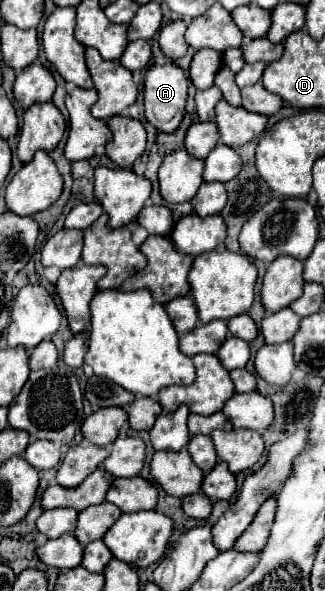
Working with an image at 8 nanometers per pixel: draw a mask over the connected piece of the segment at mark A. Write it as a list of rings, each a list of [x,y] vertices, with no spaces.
[[[174,65],[150,67],[144,77],[144,115],[158,131],[174,133],[184,119],[188,77]]]

